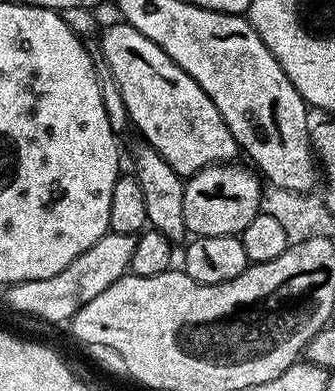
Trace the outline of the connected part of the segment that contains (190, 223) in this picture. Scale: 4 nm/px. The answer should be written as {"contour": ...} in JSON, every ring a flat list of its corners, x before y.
{"contour":[[214,165,205,167,202,171,197,171,185,179,183,221,186,232,190,236,240,236,241,231,247,229,247,225,251,225,251,221,262,210,262,180,248,166,245,166,246,168,237,166]]}

